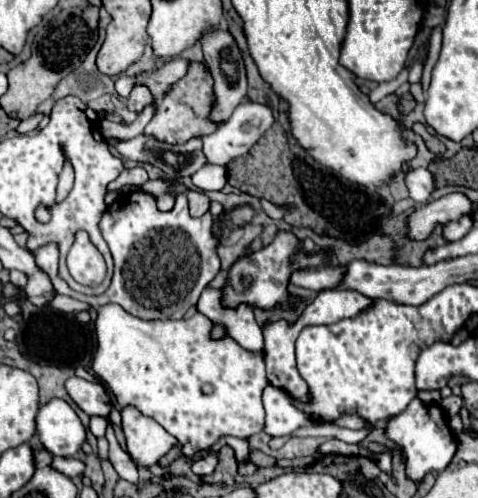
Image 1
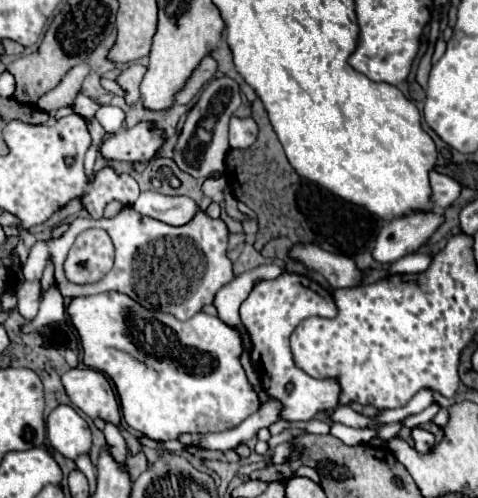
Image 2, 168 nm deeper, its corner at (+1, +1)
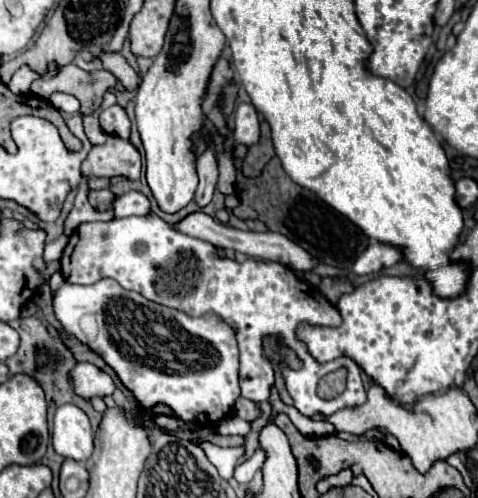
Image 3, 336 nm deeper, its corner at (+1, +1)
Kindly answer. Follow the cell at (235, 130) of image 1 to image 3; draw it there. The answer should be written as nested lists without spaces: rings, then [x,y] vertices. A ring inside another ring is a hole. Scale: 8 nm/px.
[[[248,103],[238,105],[238,109],[234,113],[232,137],[234,137],[234,143],[242,143],[242,145],[258,143],[260,123],[258,123],[258,115],[256,115],[254,105],[248,105]]]

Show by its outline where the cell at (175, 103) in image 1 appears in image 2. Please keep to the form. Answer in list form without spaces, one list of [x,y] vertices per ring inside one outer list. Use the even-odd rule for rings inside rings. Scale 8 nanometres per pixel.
[[[138,123],[134,129],[122,129],[120,133],[108,137],[100,147],[100,153],[108,161],[150,161],[162,145],[158,131],[152,131],[148,123]]]

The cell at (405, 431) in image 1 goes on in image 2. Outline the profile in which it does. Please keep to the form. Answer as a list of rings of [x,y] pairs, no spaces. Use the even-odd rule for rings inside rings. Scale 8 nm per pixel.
[[[414,429],[412,439],[414,439],[414,443],[416,443],[418,453],[426,453],[426,451],[430,451],[432,445],[434,445],[434,435],[428,433],[428,431],[424,431],[424,429]]]

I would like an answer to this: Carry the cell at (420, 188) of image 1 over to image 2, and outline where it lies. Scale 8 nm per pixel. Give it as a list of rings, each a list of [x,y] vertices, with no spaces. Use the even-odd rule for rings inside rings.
[[[436,171],[430,173],[430,185],[432,185],[432,201],[440,209],[448,209],[462,191],[462,185],[458,181],[454,181],[448,175],[440,175]]]

